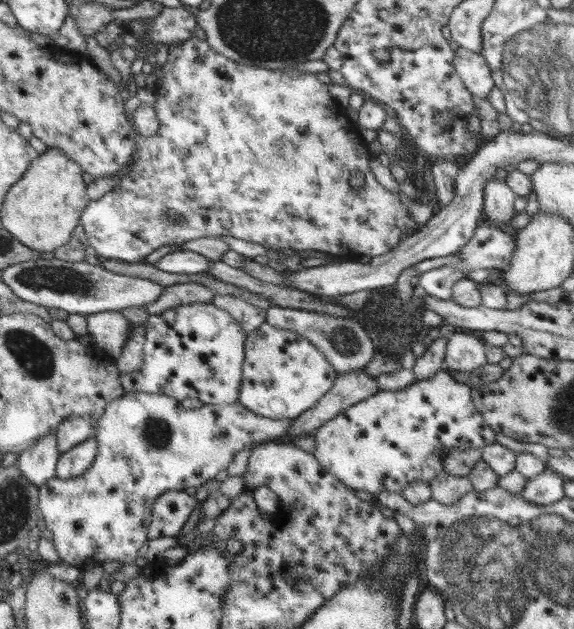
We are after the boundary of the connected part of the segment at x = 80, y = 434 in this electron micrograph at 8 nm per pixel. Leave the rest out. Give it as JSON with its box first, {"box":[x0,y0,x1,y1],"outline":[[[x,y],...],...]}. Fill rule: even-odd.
{"box":[55,416,95,455],"outline":[[[73,416],[59,424],[55,443],[59,455],[84,442],[95,432],[95,420],[91,416]]]}

